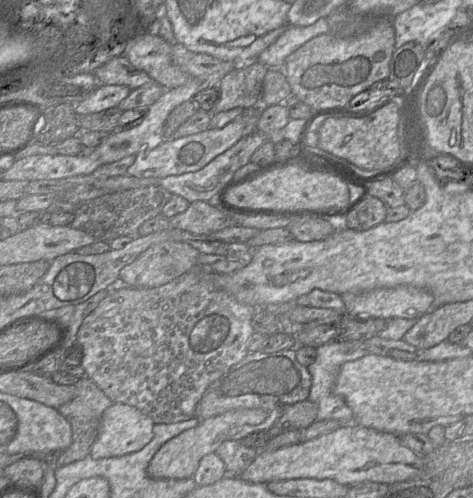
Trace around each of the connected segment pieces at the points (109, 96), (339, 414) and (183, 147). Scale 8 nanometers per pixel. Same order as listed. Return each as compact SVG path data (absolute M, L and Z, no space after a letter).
M100 84L87 98L75 105L75 111L78 116L84 116L117 107L130 92L131 89L124 85Z
M378 335L365 340L365 341L343 341L334 339L328 343L325 343L317 347L316 358L313 363L311 363L307 370L312 377L312 383L310 388L310 393L308 399L318 406L318 413L316 416L317 421L334 419L341 422L341 424L349 424L353 422L353 412L351 408L345 404L342 397L334 394L333 387L340 370L340 367L348 361L357 360L365 355L369 354L369 347L382 346L388 349L398 349L408 352L416 353L418 348L411 345L404 340L389 340L383 339Z
M241 115L219 129L205 131L177 139L165 139L151 150L136 153L135 162L127 169L127 174L135 177L164 178L202 169L215 157L225 152L244 136L245 124Z

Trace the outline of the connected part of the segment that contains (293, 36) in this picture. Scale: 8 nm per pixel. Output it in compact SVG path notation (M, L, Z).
M320 18L310 26L290 25L283 34L255 59L268 68L281 69L285 59L312 38L329 31L326 18Z

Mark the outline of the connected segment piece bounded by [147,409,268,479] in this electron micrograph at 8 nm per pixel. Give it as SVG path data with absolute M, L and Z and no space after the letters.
M239 409L201 420L196 427L184 430L160 447L148 465L148 475L154 479L193 477L200 460L209 453L215 453L220 444L228 439L231 429L243 425L258 425L266 419L267 415L262 409Z

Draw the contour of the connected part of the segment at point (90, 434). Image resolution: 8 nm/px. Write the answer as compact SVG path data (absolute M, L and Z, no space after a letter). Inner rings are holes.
M79 378L75 383L75 388L73 399L58 408L59 413L62 414L71 425L71 444L61 452L53 452L50 457L39 458L43 463L60 467L84 459L90 455L92 446L99 433L102 414L113 403L89 378Z

